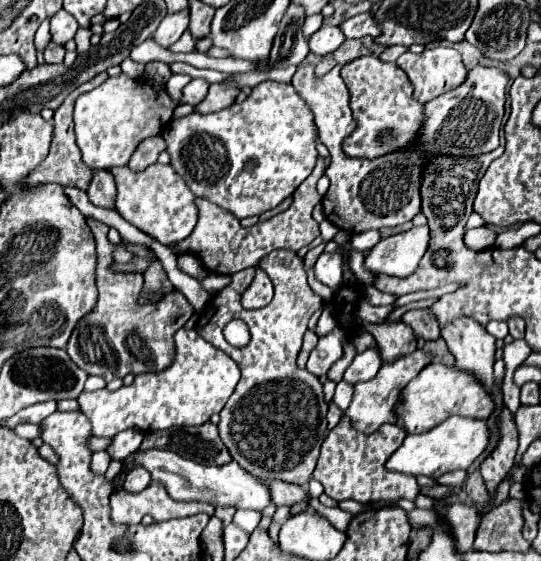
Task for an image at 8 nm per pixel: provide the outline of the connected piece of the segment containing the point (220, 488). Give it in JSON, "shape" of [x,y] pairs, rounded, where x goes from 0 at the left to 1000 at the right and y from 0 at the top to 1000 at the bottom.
{"shape":[[[279,799],[279,802],[250,802],[235,816],[227,816],[224,827],[231,834],[238,827],[268,834],[279,845],[279,852],[298,859],[309,870],[312,884],[331,895],[386,895],[397,906],[431,902],[434,909],[486,909],[505,895],[494,863],[482,852],[471,852],[460,841],[453,841],[438,824],[423,824],[416,831],[375,831],[357,820],[342,820],[323,806]]]}

